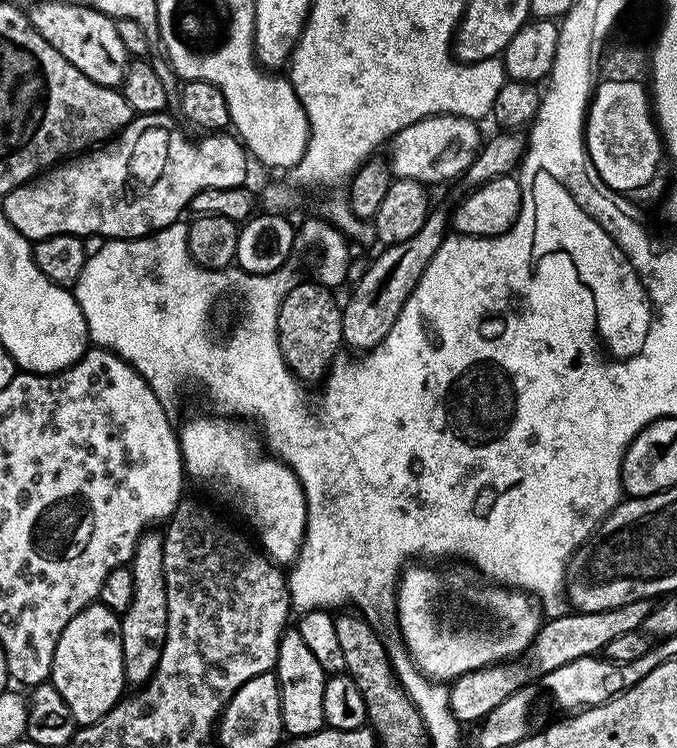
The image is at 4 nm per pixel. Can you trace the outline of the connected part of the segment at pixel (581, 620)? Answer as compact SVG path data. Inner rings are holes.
M635 600L626 606L618 606L605 612L572 610L569 611L569 616L556 616L550 621L547 619L522 658L505 660L503 664L491 664L489 668L467 672L451 681L448 693L454 718L459 720L461 725L475 725L490 715L498 706L498 702L506 702L506 698L510 698L510 694L514 694L519 688L529 687L533 683L531 680L559 673L560 668L566 666L566 662L603 653L608 644L614 642L614 638L637 631L650 614L652 605L652 600Z

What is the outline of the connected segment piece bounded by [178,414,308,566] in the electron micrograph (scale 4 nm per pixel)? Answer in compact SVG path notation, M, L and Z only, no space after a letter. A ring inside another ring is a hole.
M207 415L196 416L184 425L179 425L180 453L184 459L185 473L191 479L193 476L194 479L209 484L214 491L221 492L244 515L245 522L256 531L255 539L269 560L281 566L291 565L300 552L300 544L304 541L304 527L308 521L308 504L304 500L300 479L282 461L266 454L261 437L247 423L236 418Z

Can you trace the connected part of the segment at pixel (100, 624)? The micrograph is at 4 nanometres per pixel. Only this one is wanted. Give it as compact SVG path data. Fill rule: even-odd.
M99 602L87 604L66 622L66 630L54 646L54 662L50 682L62 694L62 702L70 706L77 725L97 724L125 695L124 659L122 658L122 626L120 616Z

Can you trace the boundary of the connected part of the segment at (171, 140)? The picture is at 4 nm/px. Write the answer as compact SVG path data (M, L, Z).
M164 112L136 116L111 142L105 142L75 158L34 176L22 186L10 190L3 198L2 214L30 242L50 238L54 234L78 237L104 236L118 240L134 240L137 236L151 236L161 228L168 228L181 219L191 205L194 194L207 188L230 190L245 187L248 176L249 153L232 134L204 134L195 144L184 137L174 121Z

